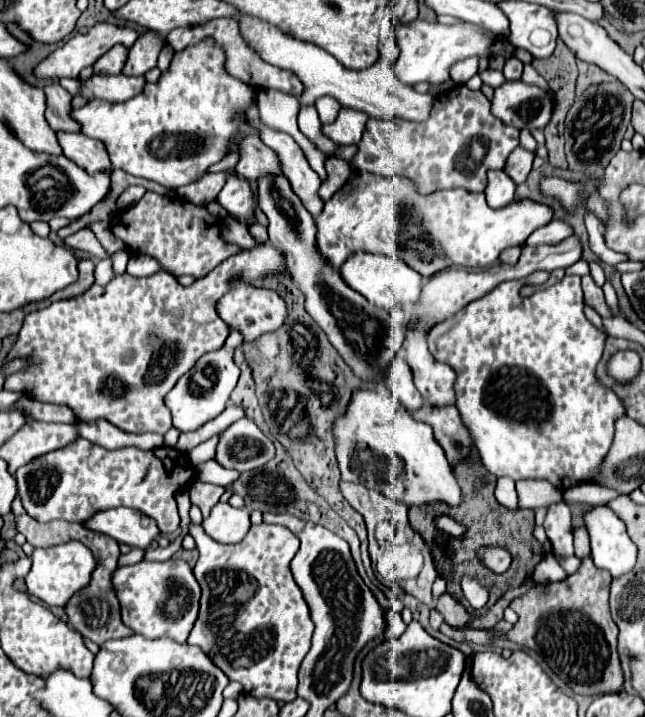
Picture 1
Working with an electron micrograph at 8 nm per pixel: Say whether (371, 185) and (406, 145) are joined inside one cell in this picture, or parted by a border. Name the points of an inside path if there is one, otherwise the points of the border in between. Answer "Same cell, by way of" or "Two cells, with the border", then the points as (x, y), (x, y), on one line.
Two cells, with the border (352, 170), (386, 178), (402, 177), (411, 180), (414, 183), (415, 191), (424, 196), (432, 195), (434, 192), (439, 191)

